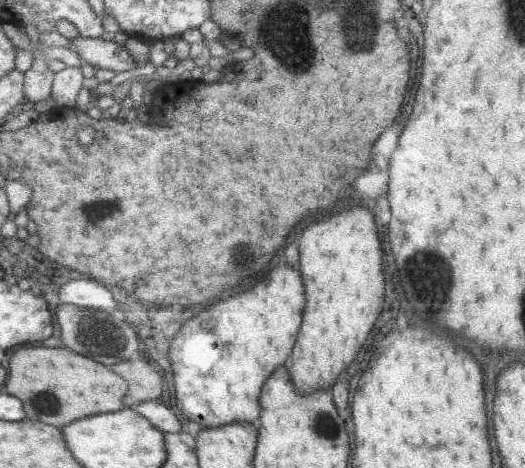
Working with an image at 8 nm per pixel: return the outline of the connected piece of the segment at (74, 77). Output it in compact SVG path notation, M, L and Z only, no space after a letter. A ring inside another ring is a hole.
M69 67L58 71L54 79L52 97L56 101L58 108L75 108L77 105L77 95L83 89L85 75L77 67Z

